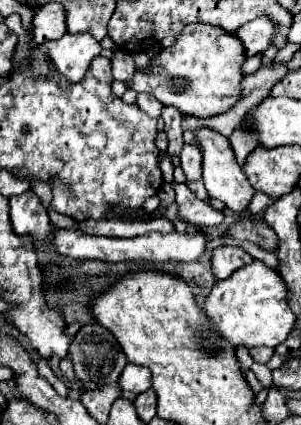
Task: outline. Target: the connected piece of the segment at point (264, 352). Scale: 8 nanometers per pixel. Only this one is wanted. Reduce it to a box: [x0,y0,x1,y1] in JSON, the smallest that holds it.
[249,347,275,365]

